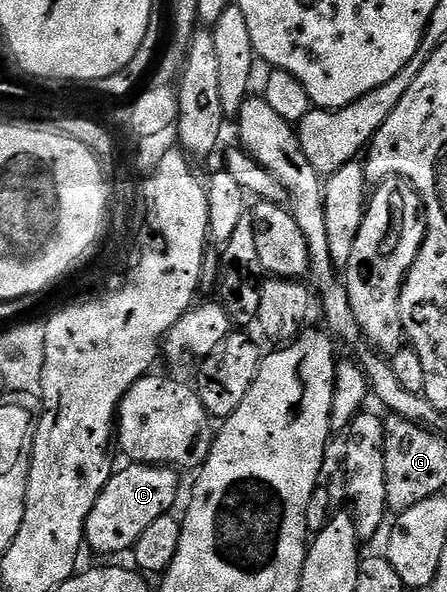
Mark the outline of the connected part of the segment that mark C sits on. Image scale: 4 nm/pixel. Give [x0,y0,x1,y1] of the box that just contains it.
[84,463,180,555]

